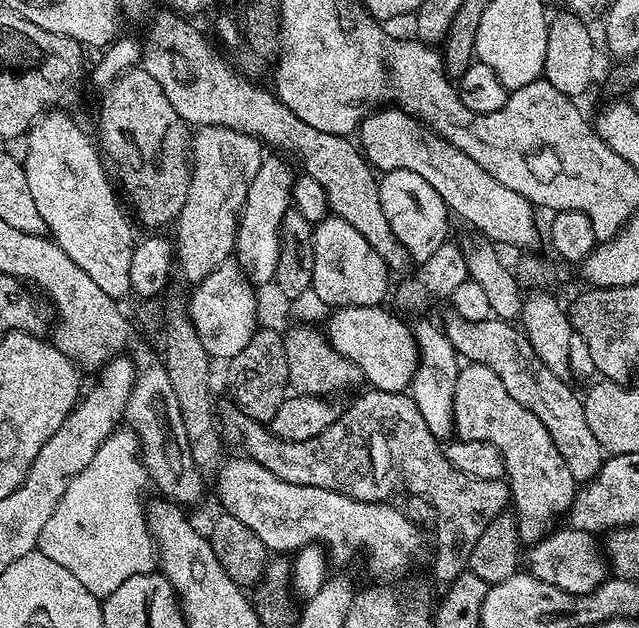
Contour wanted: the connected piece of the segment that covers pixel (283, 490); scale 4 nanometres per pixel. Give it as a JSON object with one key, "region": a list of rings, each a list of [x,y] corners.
{"region":[[[242,458],[243,460],[222,461],[222,467],[217,472],[219,478],[219,500],[223,503],[222,511],[228,516],[237,518],[237,522],[245,522],[249,530],[261,538],[261,542],[267,549],[275,554],[294,554],[306,544],[318,542],[329,553],[330,559],[351,560],[359,551],[367,555],[367,564],[375,572],[380,572],[380,577],[391,578],[398,572],[403,572],[411,564],[415,551],[419,548],[419,536],[421,529],[405,518],[405,514],[391,502],[371,503],[369,501],[355,500],[345,493],[325,490],[317,486],[301,486],[293,482],[285,482],[277,478],[265,466],[261,466],[255,460]]]}

